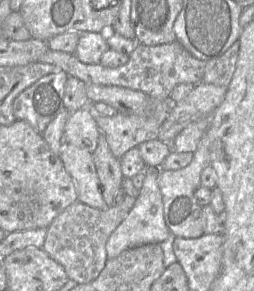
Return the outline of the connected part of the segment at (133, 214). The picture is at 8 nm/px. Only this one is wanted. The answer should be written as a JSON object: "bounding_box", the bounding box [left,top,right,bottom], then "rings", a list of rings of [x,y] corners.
{"bounding_box":[106,167,171,259],"rings":[[[160,167],[146,168],[145,181],[136,198],[134,206],[126,218],[112,232],[106,243],[106,253],[108,259],[117,257],[129,248],[145,244],[159,244],[166,240],[171,234],[164,220],[163,201],[158,183],[160,171]]]}

